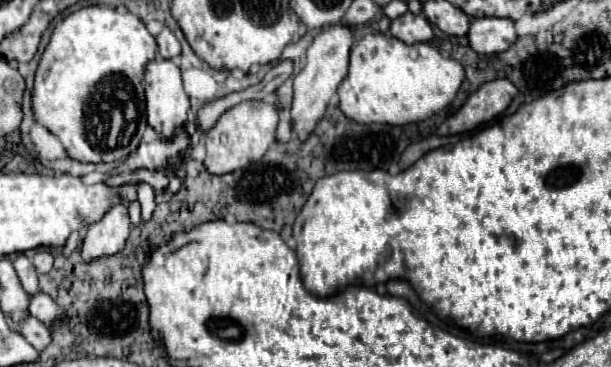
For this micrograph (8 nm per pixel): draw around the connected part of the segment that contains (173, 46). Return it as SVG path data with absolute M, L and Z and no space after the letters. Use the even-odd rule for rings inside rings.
M165 28L157 36L157 44L159 44L159 56L161 58L171 60L171 58L175 58L175 56L181 54L181 44L179 44L179 40L175 38L175 34L169 28Z

